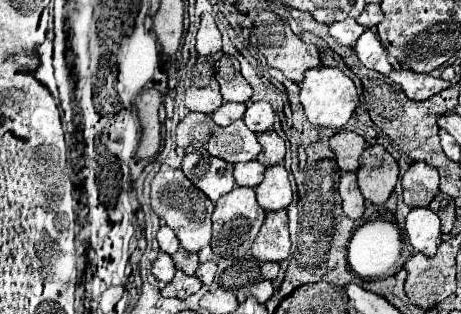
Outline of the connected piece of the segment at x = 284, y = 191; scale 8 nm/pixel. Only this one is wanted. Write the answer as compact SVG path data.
M283 165L267 167L265 169L265 179L257 185L255 195L257 195L257 203L265 211L285 209L291 203L291 197L293 197L291 183L289 183L285 167Z

